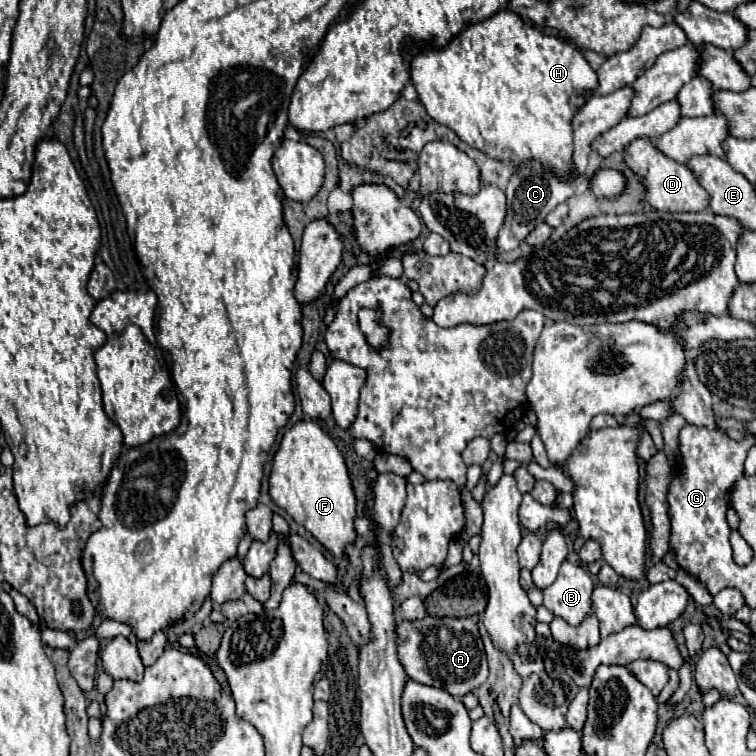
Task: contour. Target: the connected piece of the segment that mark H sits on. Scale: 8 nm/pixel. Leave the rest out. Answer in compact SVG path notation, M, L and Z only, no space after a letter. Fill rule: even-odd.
M500 10L488 20L468 26L446 48L424 50L414 56L412 82L428 114L454 130L468 146L514 164L538 160L544 170L568 180L572 176L572 118L584 106L586 94L598 88L598 74L570 42L544 36L518 14Z

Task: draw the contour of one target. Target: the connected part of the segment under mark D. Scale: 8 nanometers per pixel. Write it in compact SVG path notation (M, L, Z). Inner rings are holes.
M638 138L626 148L626 164L634 168L634 172L642 174L648 184L646 202L654 210L670 210L670 212L702 212L708 208L710 194L698 184L688 164L674 162L672 158L666 158L662 150L654 146L650 138Z

